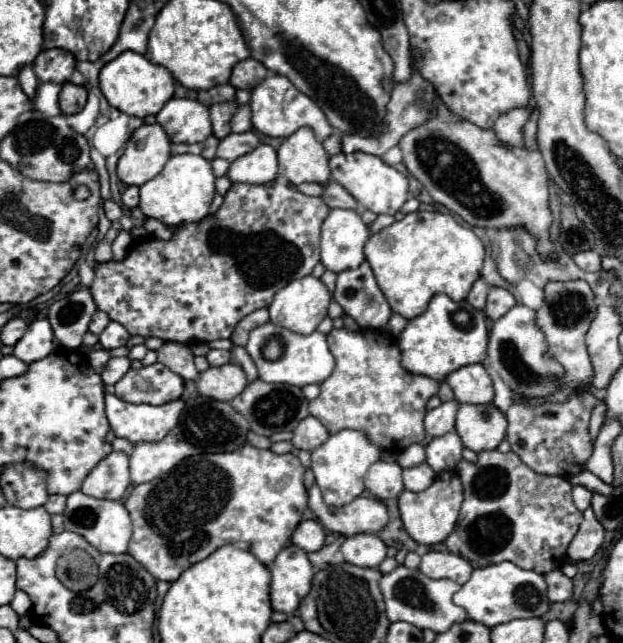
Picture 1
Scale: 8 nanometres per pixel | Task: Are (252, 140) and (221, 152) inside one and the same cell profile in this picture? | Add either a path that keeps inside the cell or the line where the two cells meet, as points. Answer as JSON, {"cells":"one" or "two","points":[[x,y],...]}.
{"cells":"one","points":[[235,140]]}

